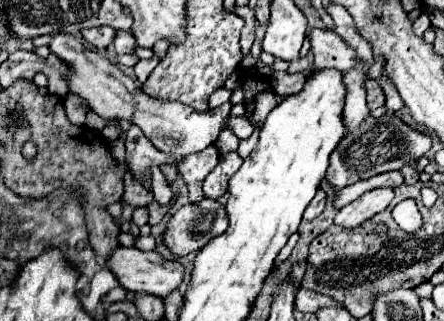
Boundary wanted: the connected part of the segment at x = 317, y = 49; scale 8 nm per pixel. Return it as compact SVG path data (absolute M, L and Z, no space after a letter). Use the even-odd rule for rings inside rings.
M312 28L308 32L308 40L314 52L314 68L336 68L350 70L354 66L354 50L332 30Z

